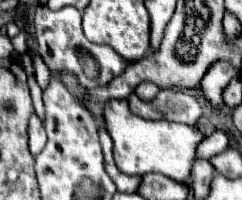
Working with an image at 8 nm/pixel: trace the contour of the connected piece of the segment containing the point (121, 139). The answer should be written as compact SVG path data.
M109 101L103 113L107 133L113 139L113 157L119 169L127 175L143 175L143 173L161 173L179 183L185 183L191 175L191 167L195 161L195 147L203 139L203 133L197 127L173 123L173 121L145 121L141 117L131 115L127 101Z

